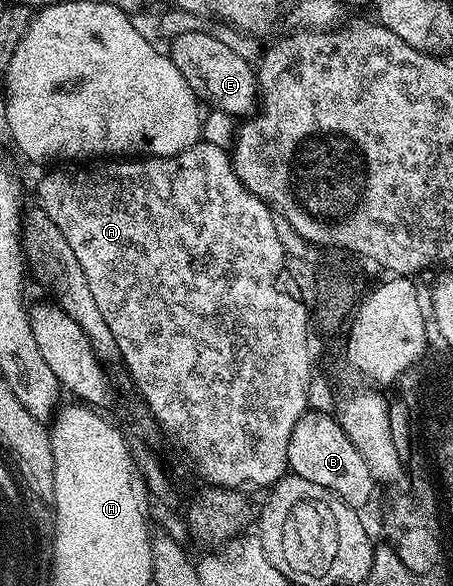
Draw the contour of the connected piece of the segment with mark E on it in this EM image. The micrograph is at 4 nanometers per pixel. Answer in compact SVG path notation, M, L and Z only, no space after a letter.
M199 29L171 38L170 47L168 46L171 61L183 74L189 88L196 93L199 102L213 110L228 113L235 119L251 116L260 101L255 68L251 62L242 59L230 49L217 34L204 31Z

